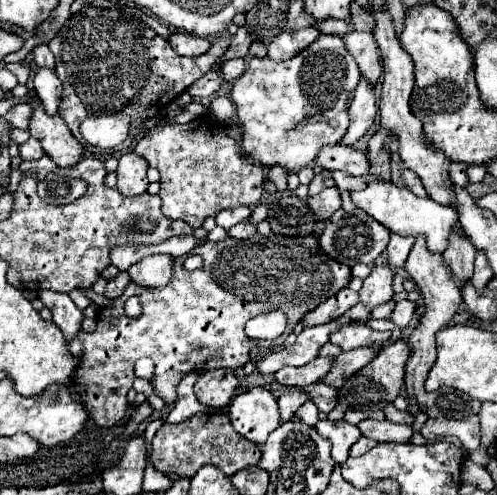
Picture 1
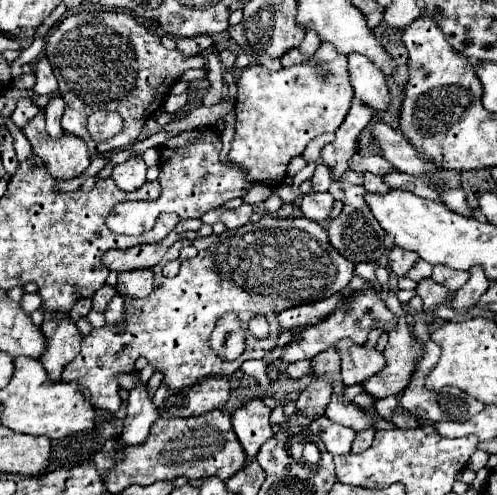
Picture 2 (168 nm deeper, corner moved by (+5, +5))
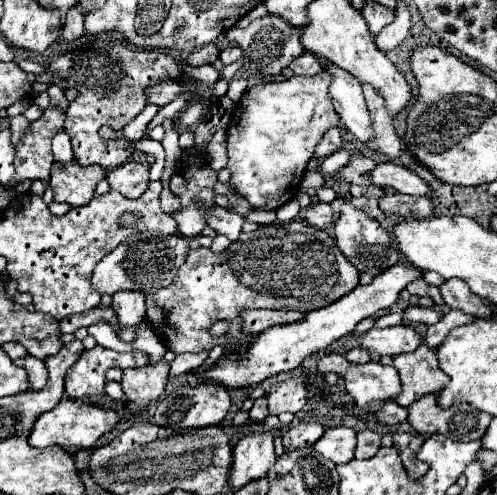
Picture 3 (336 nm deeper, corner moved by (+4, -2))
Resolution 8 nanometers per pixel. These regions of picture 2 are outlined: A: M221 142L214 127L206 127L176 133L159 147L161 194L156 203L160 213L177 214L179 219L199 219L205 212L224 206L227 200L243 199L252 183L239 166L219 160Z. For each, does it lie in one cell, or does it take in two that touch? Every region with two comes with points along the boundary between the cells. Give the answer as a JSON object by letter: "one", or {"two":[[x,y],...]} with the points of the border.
{"A":"one"}

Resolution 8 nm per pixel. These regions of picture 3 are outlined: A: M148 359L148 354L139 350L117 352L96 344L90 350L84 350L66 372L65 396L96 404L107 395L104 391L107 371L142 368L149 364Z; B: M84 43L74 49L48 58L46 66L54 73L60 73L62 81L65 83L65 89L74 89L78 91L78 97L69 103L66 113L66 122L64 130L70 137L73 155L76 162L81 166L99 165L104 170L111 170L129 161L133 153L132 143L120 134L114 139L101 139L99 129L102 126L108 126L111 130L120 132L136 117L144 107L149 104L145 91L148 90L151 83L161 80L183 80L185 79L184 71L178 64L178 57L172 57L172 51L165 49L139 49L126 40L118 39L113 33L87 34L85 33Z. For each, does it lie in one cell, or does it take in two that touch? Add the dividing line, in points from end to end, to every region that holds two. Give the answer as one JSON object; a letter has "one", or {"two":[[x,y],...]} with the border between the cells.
{"A":"one","B":"one"}

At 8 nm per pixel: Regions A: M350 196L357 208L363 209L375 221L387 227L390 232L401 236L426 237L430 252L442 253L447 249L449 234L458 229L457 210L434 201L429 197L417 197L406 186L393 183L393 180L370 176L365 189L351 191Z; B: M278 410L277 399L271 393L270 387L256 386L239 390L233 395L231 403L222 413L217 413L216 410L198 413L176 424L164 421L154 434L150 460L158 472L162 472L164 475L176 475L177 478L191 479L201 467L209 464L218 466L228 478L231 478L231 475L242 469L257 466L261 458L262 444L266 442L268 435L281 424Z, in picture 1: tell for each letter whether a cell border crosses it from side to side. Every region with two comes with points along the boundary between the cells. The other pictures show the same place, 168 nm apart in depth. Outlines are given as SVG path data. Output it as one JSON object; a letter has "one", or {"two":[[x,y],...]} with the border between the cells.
{"A":"one","B":{"two":[[225,410],[233,428],[243,437],[260,446]]}}

